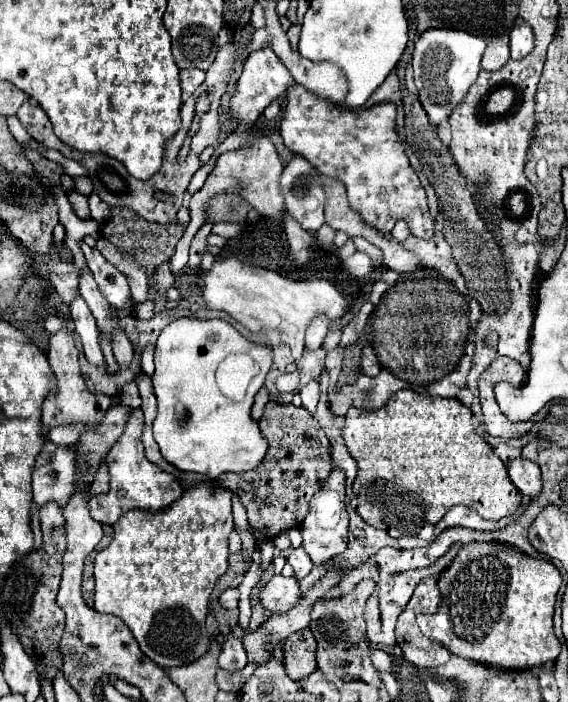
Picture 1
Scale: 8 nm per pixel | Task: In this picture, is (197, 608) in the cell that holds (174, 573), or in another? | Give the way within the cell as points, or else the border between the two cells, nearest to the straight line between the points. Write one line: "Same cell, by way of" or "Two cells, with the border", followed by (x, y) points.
Same cell, by way of (192, 603)

